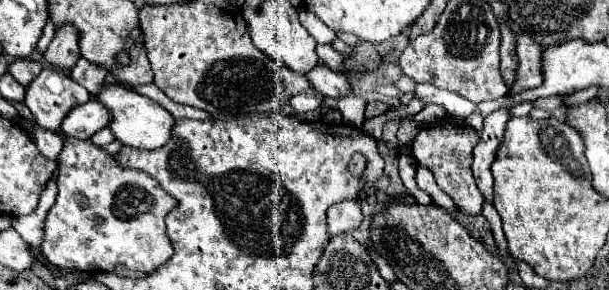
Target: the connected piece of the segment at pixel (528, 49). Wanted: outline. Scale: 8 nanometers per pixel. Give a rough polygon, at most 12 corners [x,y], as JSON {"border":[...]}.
{"border":[[525,32],[517,34],[519,68],[515,88],[543,82],[541,46]]}

